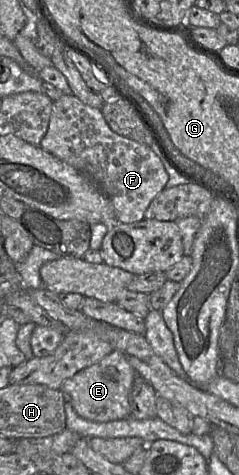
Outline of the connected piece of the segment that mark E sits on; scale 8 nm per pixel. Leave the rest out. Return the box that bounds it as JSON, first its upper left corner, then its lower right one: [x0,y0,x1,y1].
[60,350,136,423]

